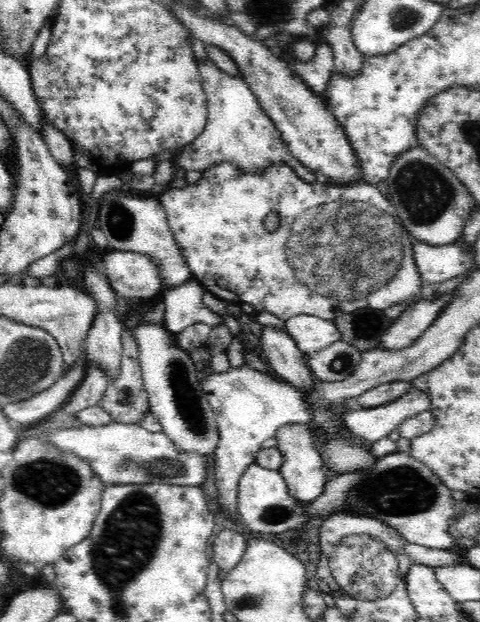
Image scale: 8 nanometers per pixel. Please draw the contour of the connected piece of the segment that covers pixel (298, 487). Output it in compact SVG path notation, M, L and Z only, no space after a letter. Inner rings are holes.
M290 424L289 426L282 426L275 434L275 438L279 440L277 448L283 454L283 465L281 465L279 470L287 484L290 496L303 507L307 503L313 503L323 493L327 478L324 467L322 467L323 460L321 454L318 452L315 440L311 436L312 432L309 431L308 426L307 424Z

